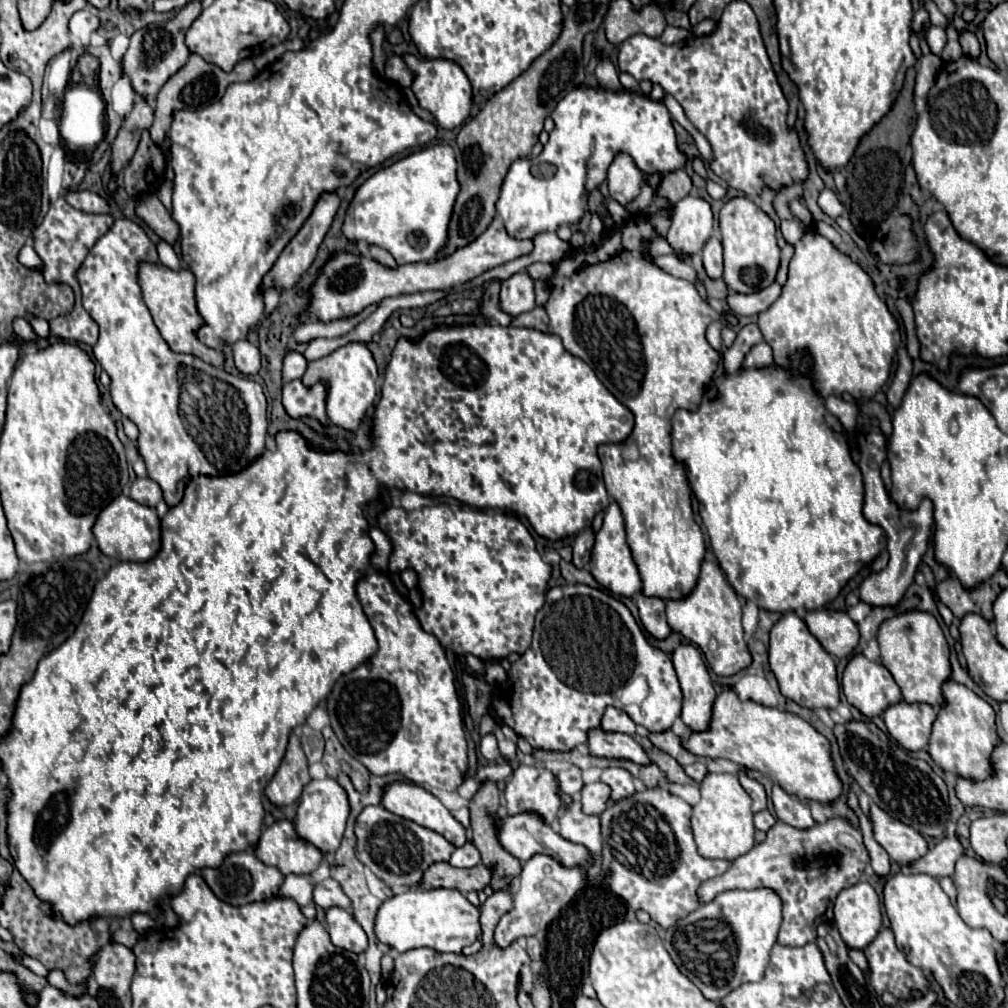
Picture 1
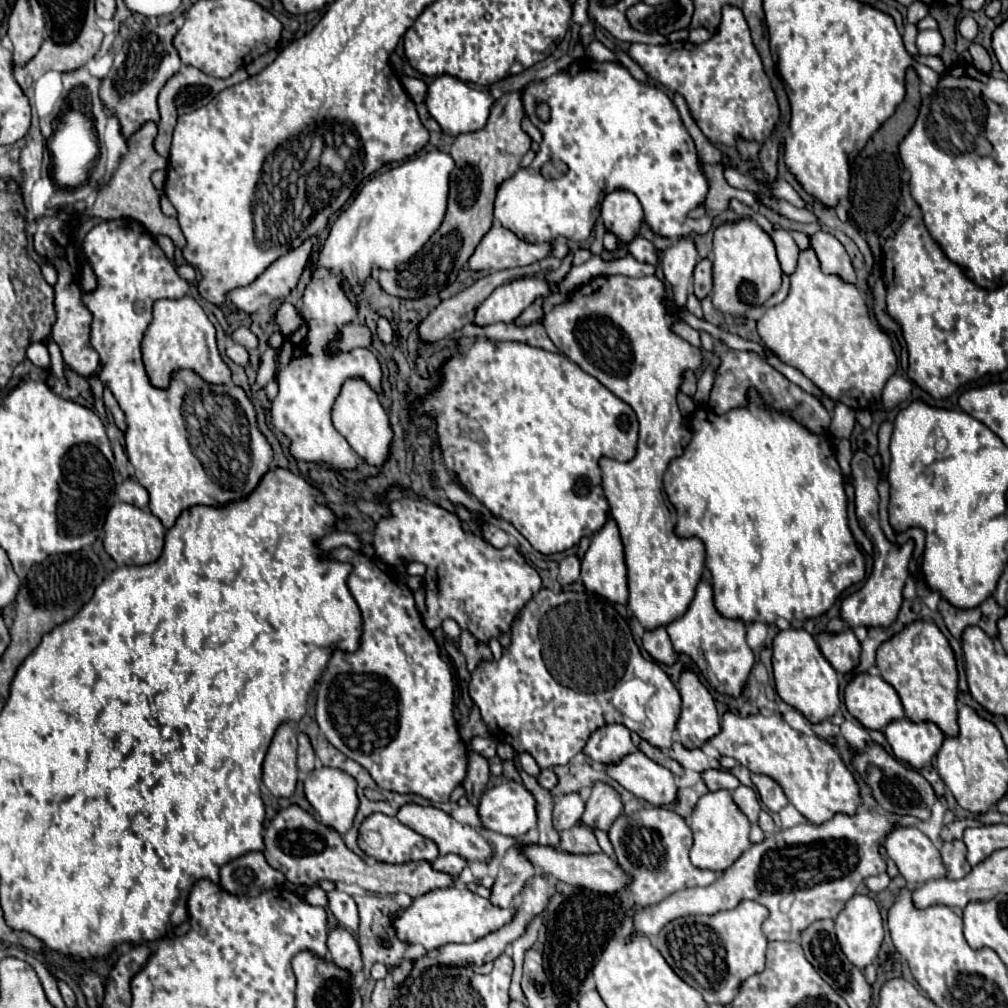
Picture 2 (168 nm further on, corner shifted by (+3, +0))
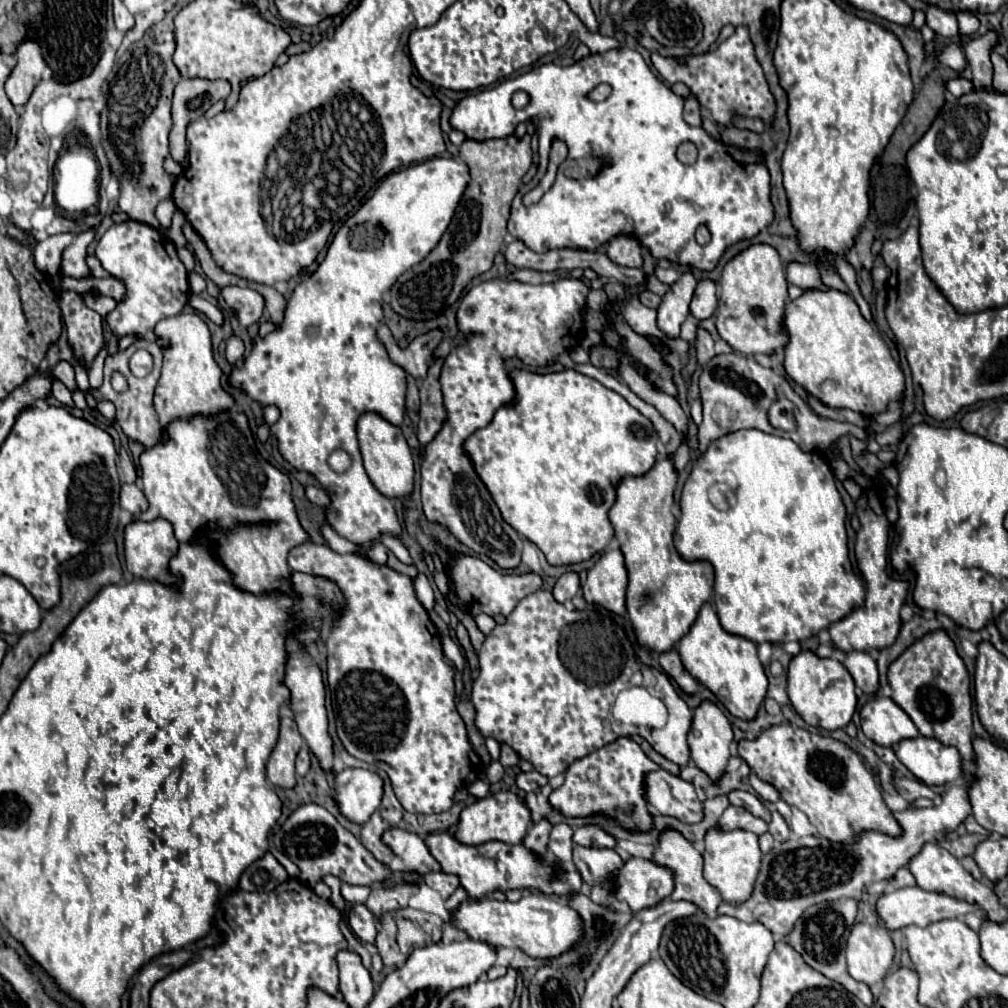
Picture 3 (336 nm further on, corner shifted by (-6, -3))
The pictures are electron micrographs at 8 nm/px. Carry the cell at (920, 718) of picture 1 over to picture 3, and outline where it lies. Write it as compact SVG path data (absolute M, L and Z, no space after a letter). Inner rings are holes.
M918 736L896 746L898 760L924 784L938 786L962 776L962 760L956 748L944 746L936 738Z

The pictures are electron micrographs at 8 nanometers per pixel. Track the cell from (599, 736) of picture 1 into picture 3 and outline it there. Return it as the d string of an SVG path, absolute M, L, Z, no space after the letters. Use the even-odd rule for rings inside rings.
M662 768L648 772L644 778L644 798L660 814L680 818L688 824L700 822L704 816L692 782L686 782Z

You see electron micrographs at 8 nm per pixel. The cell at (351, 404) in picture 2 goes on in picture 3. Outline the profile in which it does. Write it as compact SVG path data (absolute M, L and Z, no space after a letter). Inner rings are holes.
M364 412L356 422L356 434L364 458L364 468L374 486L388 498L408 496L412 492L412 482L414 482L414 462L410 446L400 426L388 424L388 420L384 420L378 412Z

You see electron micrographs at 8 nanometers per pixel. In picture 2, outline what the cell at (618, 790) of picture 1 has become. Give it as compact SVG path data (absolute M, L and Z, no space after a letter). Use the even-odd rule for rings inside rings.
M595 783L591 797L585 803L581 825L591 827L591 829L609 831L609 827L621 815L621 811L623 811L623 803L617 791L605 783Z

